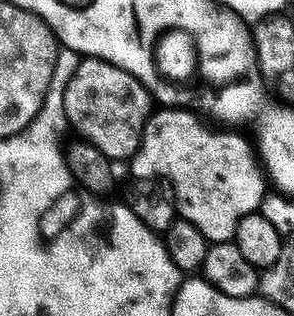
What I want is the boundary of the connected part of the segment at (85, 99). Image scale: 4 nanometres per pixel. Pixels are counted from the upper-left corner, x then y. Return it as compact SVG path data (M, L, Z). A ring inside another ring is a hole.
M82 57L79 68L75 68L75 76L71 76L63 92L63 108L66 123L70 127L73 125L78 139L90 142L111 160L129 160L139 148L155 103L149 97L147 88L131 76L131 72L115 68L115 64L107 60Z

